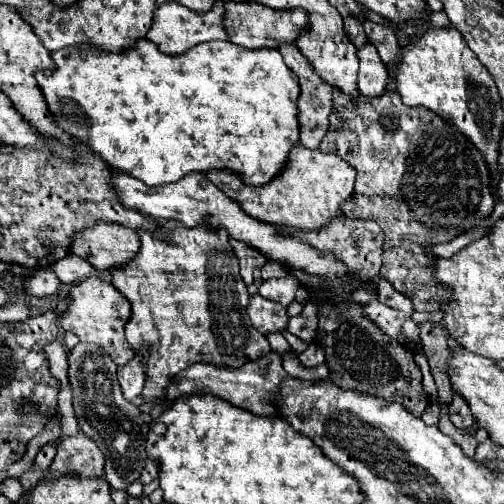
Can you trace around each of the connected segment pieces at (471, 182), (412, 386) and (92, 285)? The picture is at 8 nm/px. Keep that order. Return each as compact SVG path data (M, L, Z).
M334 92L332 102L334 110L330 116L330 130L328 136L324 136L320 150L338 154L356 170L356 196L344 204L344 214L348 218L370 218L380 224L386 240L378 276L408 296L414 308L422 312L422 300L426 300L426 304L434 304L432 298L436 298L436 294L440 294L440 298L444 298L442 290L448 294L448 288L442 288L434 278L436 256L430 256L428 248L450 242L458 234L476 228L476 224L486 218L496 204L490 190L492 178L488 166L480 160L480 152L472 148L464 134L456 132L456 128L448 126L440 116L426 108L404 106L398 92L386 92L380 98L358 96L356 104L352 104L348 96Z
M312 292L312 298L322 302L316 342L326 352L330 380L342 390L354 390L362 394L380 396L384 400L400 402L410 414L420 418L428 402L422 392L422 374L416 362L412 360L412 354L408 354L408 350L400 342L380 332L374 322L366 320L360 312L360 304L350 304L342 300L338 304L346 308L346 312L334 312L332 306L328 306L328 302L320 298L318 292Z
M90 276L88 280L72 286L72 290L68 292L68 300L68 310L62 312L60 318L60 326L64 328L64 332L76 334L82 342L94 342L112 358L116 366L124 366L134 358L134 352L124 338L124 326L130 318L130 304L108 280Z

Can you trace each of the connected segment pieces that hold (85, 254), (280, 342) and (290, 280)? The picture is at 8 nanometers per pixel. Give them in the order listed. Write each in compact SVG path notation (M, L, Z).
M94 224L80 232L72 244L72 254L88 260L98 272L110 272L128 264L138 250L140 236L136 230L110 224Z
M274 334L274 336L266 336L268 338L268 342L270 342L270 346L272 346L272 350L276 352L276 354L286 354L288 350L290 350L290 344L286 342L286 338L284 336L280 336L280 334Z
M288 274L284 278L266 280L264 284L260 284L258 292L266 300L274 300L274 302L280 302L282 306L290 306L290 302L294 302L294 294L298 288L300 288L300 280Z

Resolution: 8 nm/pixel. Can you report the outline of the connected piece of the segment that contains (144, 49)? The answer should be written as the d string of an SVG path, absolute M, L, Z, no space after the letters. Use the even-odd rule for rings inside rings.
M138 40L134 48L122 52L122 54L112 54L112 52L104 52L100 48L94 48L90 44L82 44L82 46L72 46L68 50L54 52L52 60L56 62L56 70L54 72L38 72L36 80L44 92L48 108L50 108L52 116L58 120L58 124L66 132L70 132L74 138L88 144L102 160L108 162L110 168L114 168L116 172L126 172L148 186L176 182L182 176L186 176L188 172L210 172L216 168L236 172L246 186L262 186L262 184L268 184L270 180L274 180L284 170L290 150L300 142L298 106L296 106L298 96L300 96L300 86L298 86L298 78L284 64L278 50L268 50L268 48L248 50L248 48L236 48L236 44L232 44L228 40L212 40L212 42L198 44L180 56L168 56L168 54L162 54L150 40Z

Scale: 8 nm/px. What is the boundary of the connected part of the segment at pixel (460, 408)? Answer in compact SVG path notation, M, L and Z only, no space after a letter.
M454 394L454 404L448 408L450 412L450 420L456 428L466 428L466 430L472 430L474 426L474 420L472 420L472 414L468 412L468 406L464 404L464 400L460 400L456 394Z

